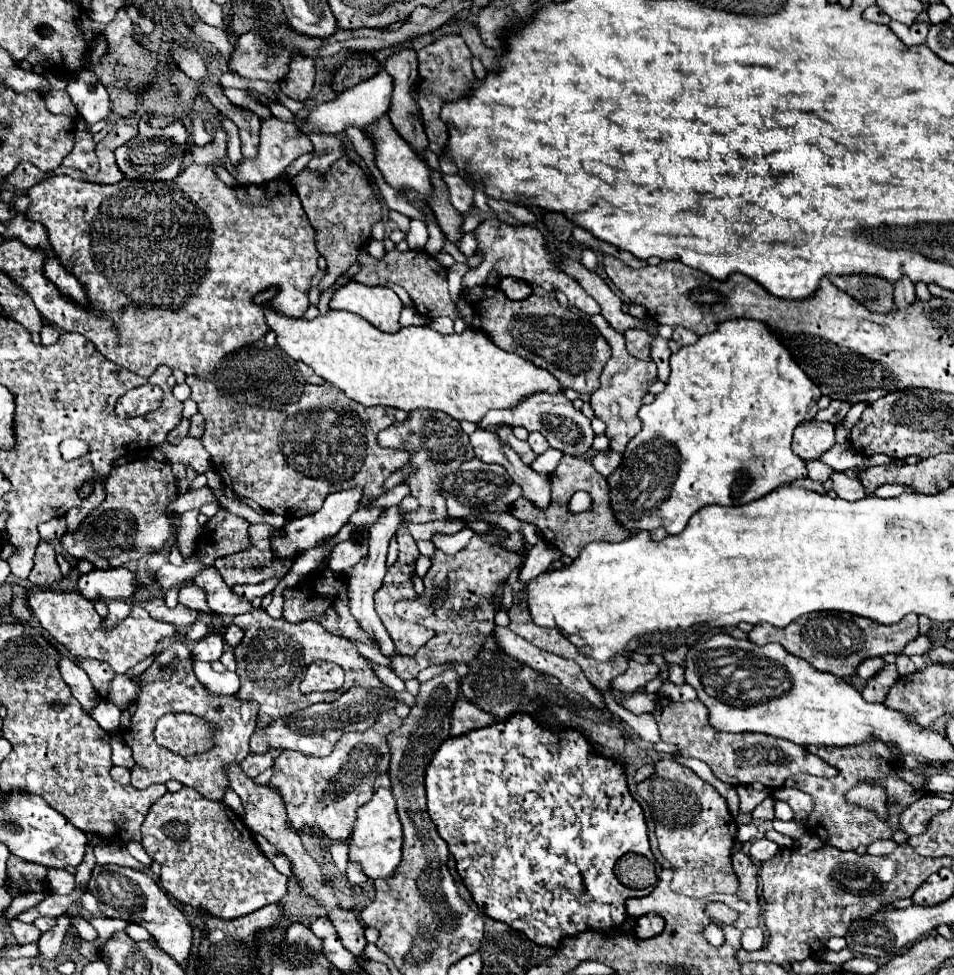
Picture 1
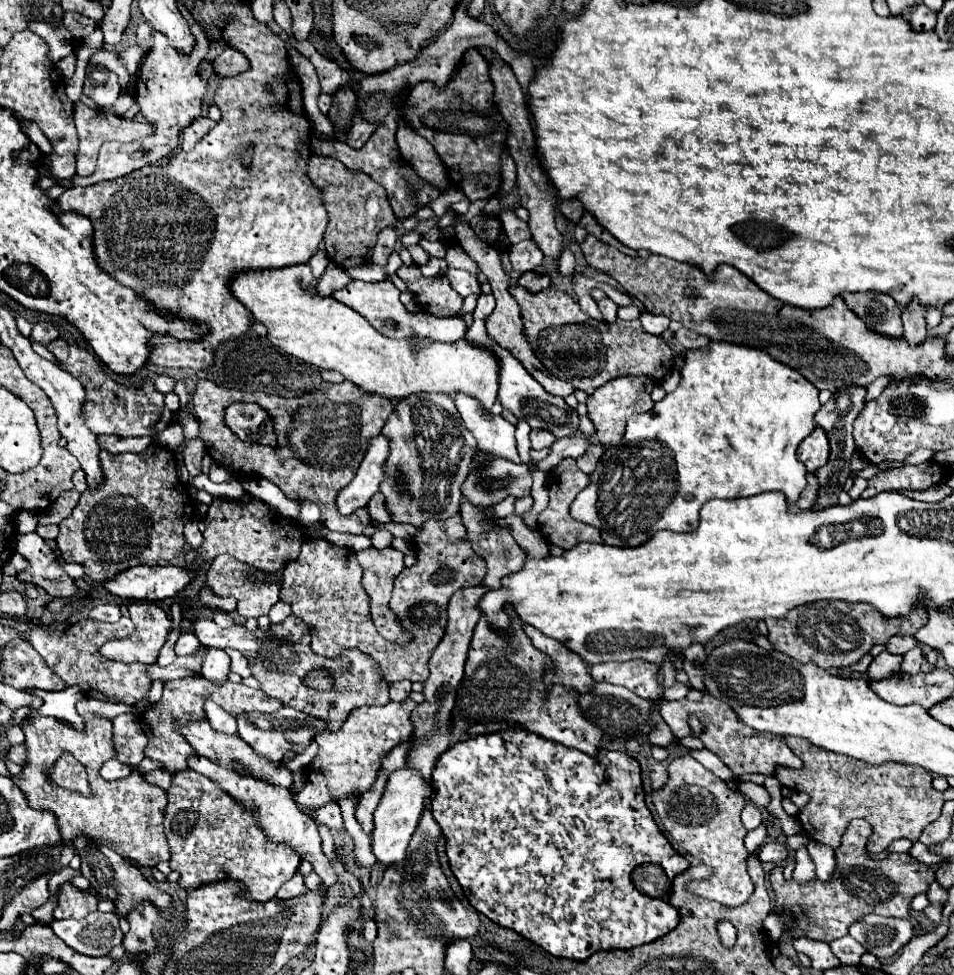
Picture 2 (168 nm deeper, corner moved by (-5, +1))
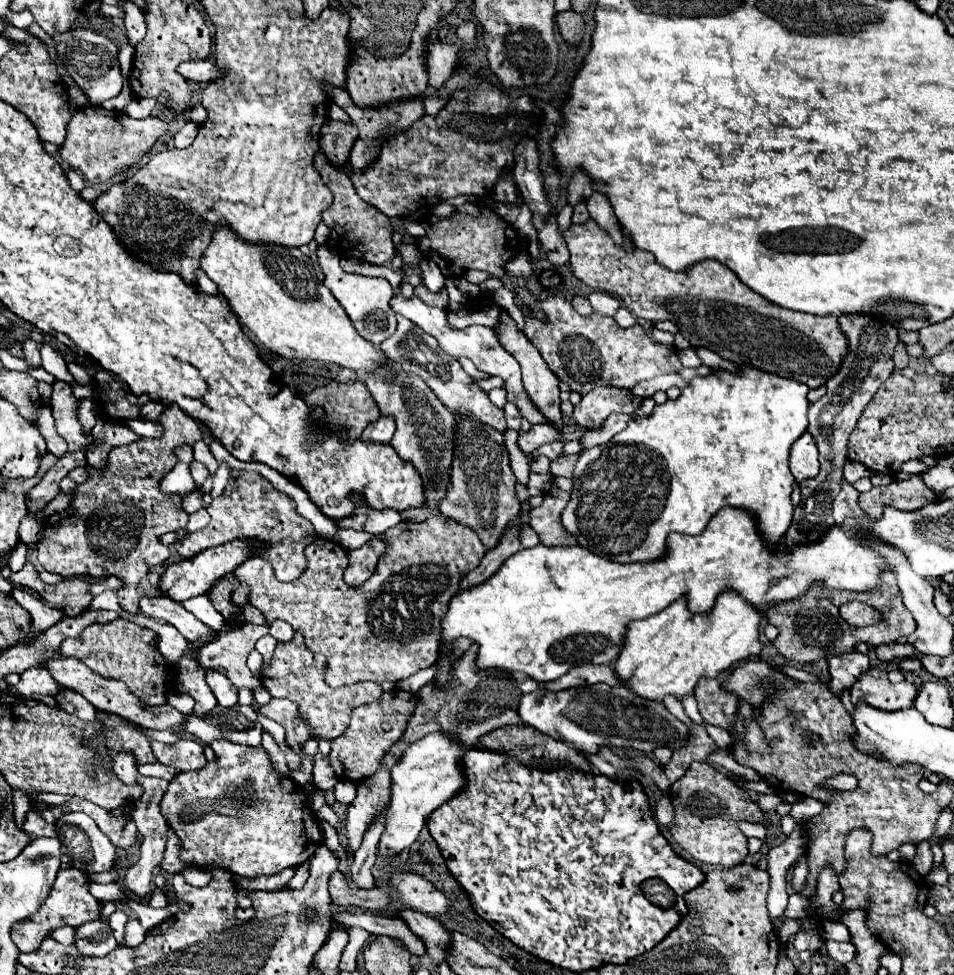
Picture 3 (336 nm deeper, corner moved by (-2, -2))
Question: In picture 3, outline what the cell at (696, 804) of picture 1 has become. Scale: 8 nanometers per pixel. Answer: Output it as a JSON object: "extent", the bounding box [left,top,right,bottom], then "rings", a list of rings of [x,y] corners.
{"extent":[669,762,767,868],"rings":[[[691,762],[683,778],[669,788],[669,798],[675,808],[675,820],[669,826],[675,842],[689,852],[697,862],[733,868],[739,866],[747,852],[747,836],[737,828],[739,820],[767,822],[761,808],[749,794],[737,788],[723,770],[707,762]]]}

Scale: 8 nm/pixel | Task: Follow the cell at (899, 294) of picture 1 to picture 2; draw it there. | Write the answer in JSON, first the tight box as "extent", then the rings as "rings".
{"extent":[902,301,926,345],"rings":[[[912,301],[910,311],[902,315],[904,321],[904,339],[910,345],[920,345],[926,339],[926,321],[924,321],[924,307],[918,301]]]}

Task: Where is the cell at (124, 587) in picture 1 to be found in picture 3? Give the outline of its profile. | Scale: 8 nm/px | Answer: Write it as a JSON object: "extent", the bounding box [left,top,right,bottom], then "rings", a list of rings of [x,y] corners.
{"extent":[159,540,261,602],"rings":[[[235,540],[233,544],[225,544],[221,548],[207,548],[205,552],[189,558],[189,560],[181,560],[177,564],[171,564],[165,568],[163,576],[161,576],[161,582],[159,582],[159,592],[165,594],[167,598],[171,600],[177,600],[177,602],[183,602],[187,598],[193,598],[197,594],[205,594],[215,580],[219,580],[221,576],[225,574],[231,574],[233,568],[237,568],[237,564],[249,560],[255,556],[255,552],[259,550],[261,544],[257,542],[239,542]]]}

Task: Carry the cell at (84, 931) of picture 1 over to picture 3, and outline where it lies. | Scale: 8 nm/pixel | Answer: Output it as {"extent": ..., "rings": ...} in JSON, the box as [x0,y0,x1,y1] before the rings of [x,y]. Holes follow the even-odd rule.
{"extent":[13,868,99,952],"rings":[[[65,868],[65,870],[57,872],[55,886],[53,886],[49,898],[39,908],[39,912],[35,916],[29,916],[21,924],[13,926],[13,942],[17,944],[19,952],[33,952],[39,948],[41,940],[45,936],[49,936],[51,930],[61,928],[61,926],[79,926],[79,924],[85,924],[85,922],[95,920],[95,918],[99,918],[99,912],[95,906],[95,898],[87,890],[85,874],[81,870],[75,870],[75,868]],[[75,888],[81,888],[81,890],[75,890]]]}

